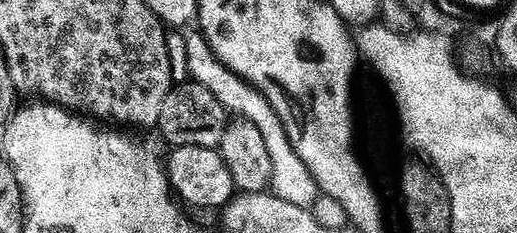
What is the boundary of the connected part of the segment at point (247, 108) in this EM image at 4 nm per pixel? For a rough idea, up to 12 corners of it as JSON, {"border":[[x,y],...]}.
{"border":[[200,36],[186,40],[188,77],[226,111],[259,128],[269,186],[312,207],[317,181],[256,88],[226,68]]}

